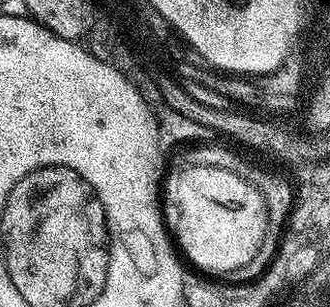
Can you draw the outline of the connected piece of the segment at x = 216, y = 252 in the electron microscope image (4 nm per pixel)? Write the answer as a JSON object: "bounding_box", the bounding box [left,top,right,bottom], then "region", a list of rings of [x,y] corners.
{"bounding_box":[161,164,267,276],"region":[[[192,164],[186,167],[178,176],[168,173],[161,190],[171,192],[171,198],[177,200],[161,202],[165,225],[173,235],[174,245],[184,259],[187,257],[196,266],[196,271],[225,276],[240,270],[257,256],[257,248],[261,248],[261,240],[265,240],[267,209],[261,192],[253,184],[222,168]]]}

